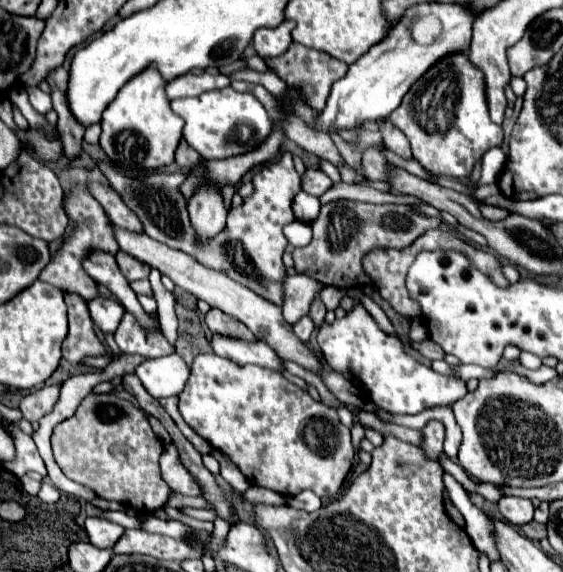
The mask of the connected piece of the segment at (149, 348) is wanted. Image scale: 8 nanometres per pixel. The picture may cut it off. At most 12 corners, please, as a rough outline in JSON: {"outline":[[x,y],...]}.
{"outline":[[130,312],[114,340],[122,352],[158,358],[176,352],[160,330],[146,332]]}

